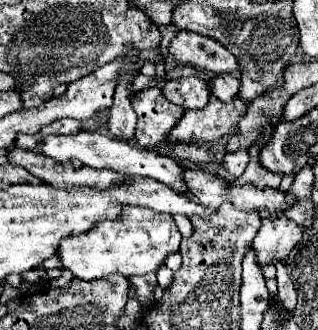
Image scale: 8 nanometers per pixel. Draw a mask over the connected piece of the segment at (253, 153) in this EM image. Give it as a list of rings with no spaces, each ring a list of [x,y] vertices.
[[[250,150],[250,162],[244,170],[244,174],[234,182],[234,184],[254,184],[254,186],[262,186],[262,188],[278,188],[282,174],[274,174],[270,170],[266,170],[264,166],[260,166],[258,162],[258,152],[260,150]]]

